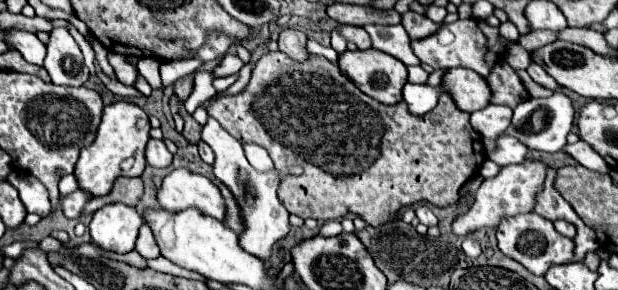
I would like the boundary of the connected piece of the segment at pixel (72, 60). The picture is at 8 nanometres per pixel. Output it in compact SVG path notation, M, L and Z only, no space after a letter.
M54 28L50 32L50 40L46 44L46 50L48 50L48 54L46 54L46 60L44 60L44 68L48 70L48 74L50 74L50 78L52 78L54 84L62 84L62 86L82 86L88 80L90 72L84 66L82 52L80 52L78 44L74 42L74 38L68 34L66 28Z

